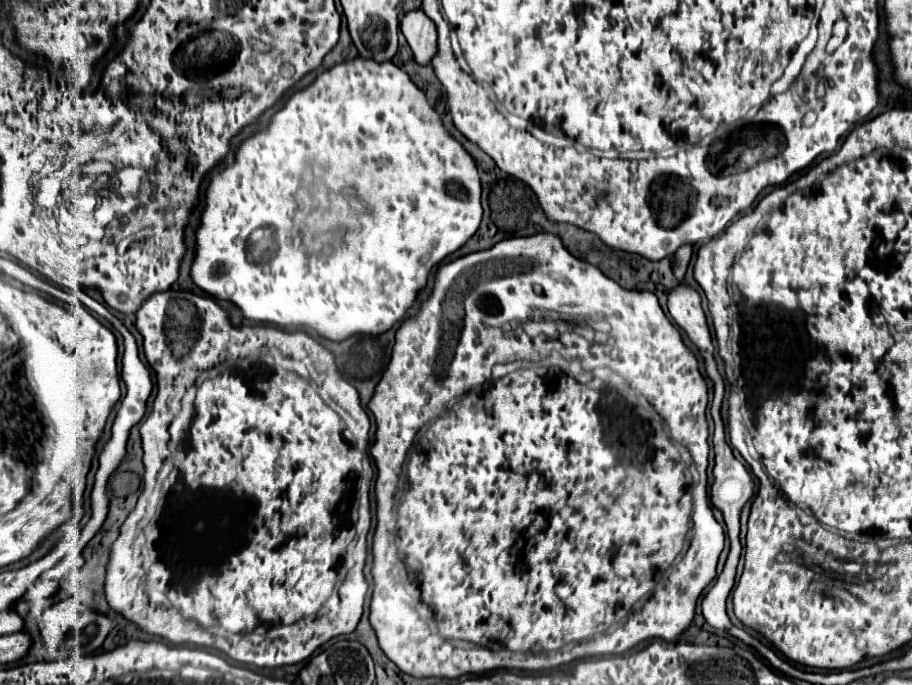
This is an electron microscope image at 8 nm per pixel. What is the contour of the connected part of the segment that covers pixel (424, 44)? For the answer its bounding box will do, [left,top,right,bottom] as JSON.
[401,9,437,65]

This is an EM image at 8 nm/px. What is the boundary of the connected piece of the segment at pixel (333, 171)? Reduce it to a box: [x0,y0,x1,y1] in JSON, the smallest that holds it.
[189,57,481,341]

